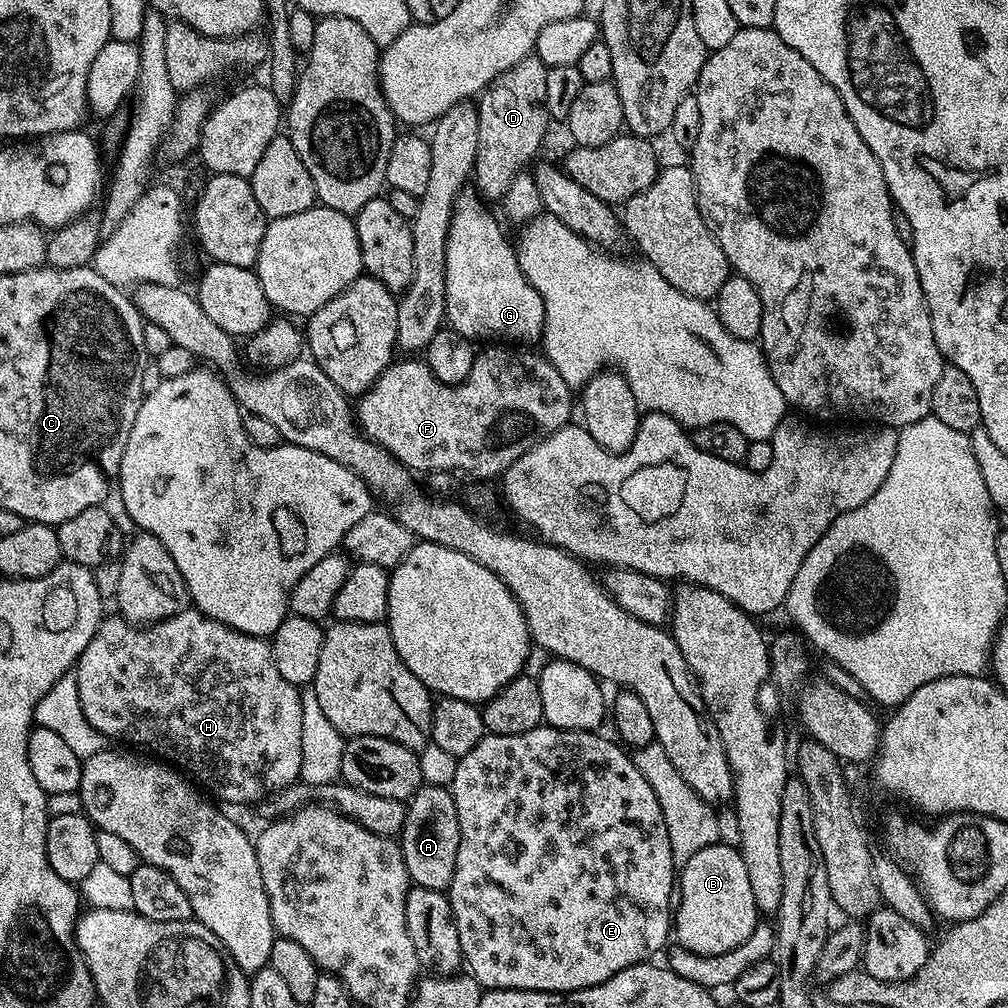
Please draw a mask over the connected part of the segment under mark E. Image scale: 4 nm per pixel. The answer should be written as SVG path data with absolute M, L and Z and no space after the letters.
M541 726L526 734L484 735L470 754L456 761L456 773L450 785L458 810L460 845L454 878L450 885L452 913L458 926L458 938L464 951L464 964L481 989L517 988L535 992L573 992L606 982L632 964L645 963L660 947L669 943L674 928L674 861L670 834L662 818L662 806L642 778L631 755L615 739L607 740L596 730Z

